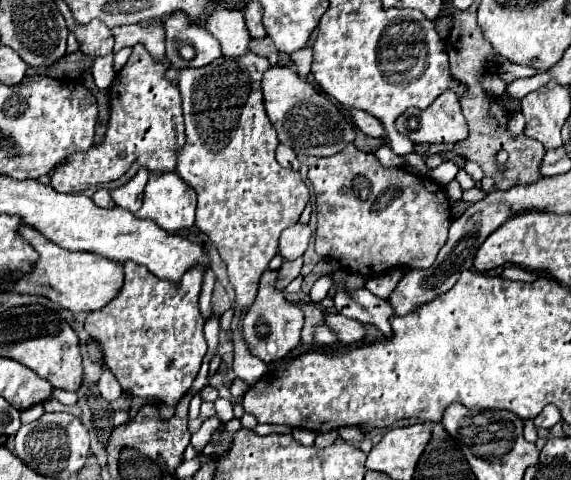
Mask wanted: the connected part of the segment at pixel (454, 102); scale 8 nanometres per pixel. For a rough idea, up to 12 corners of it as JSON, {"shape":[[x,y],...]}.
{"shape":[[452,90],[426,110],[408,108],[396,128],[414,144],[468,138]]}

